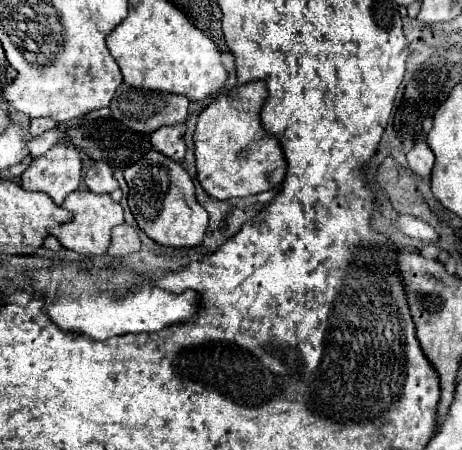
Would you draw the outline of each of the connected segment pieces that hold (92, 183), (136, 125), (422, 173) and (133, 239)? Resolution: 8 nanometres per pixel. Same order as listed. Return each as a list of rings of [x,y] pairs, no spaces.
[[[96,162],[84,176],[84,182],[94,194],[112,194],[118,188],[116,178],[112,176],[112,168],[104,162]]]
[[[120,84],[112,102],[110,102],[110,110],[112,110],[112,116],[116,120],[120,120],[122,124],[126,124],[128,128],[132,128],[136,132],[154,132],[160,126],[170,126],[170,124],[184,122],[186,114],[188,114],[188,104],[190,102],[184,96],[164,94],[164,92],[150,92],[150,90],[132,88],[128,84]]]
[[[416,142],[414,148],[406,154],[408,168],[418,178],[430,178],[430,172],[434,168],[434,154],[428,148],[426,142]]]
[[[120,224],[112,230],[112,240],[108,246],[110,256],[130,256],[140,250],[138,232],[130,224]]]

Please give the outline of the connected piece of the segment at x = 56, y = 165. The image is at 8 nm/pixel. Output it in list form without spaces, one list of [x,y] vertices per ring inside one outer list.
[[[54,144],[24,170],[20,180],[26,190],[44,192],[60,206],[82,182],[80,150],[74,146]]]

